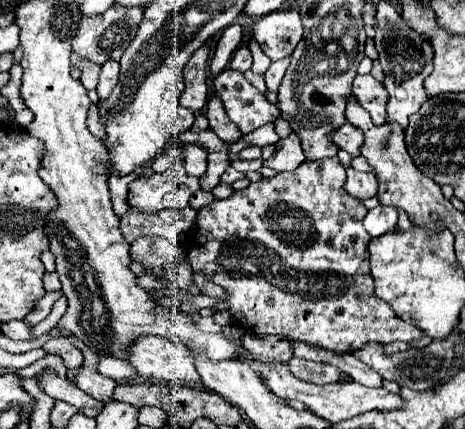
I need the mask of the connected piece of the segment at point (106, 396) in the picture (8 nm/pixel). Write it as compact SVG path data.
M71 339L71 341L83 351L84 356L83 368L75 378L76 385L98 401L108 403L113 399L116 382L97 372L97 365L99 363L97 353L91 351L81 339Z

